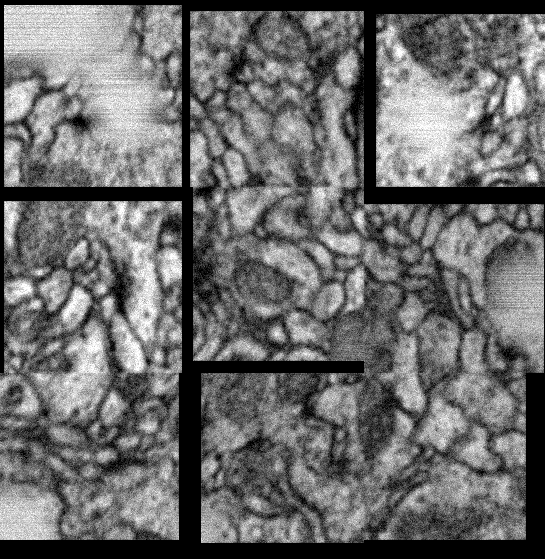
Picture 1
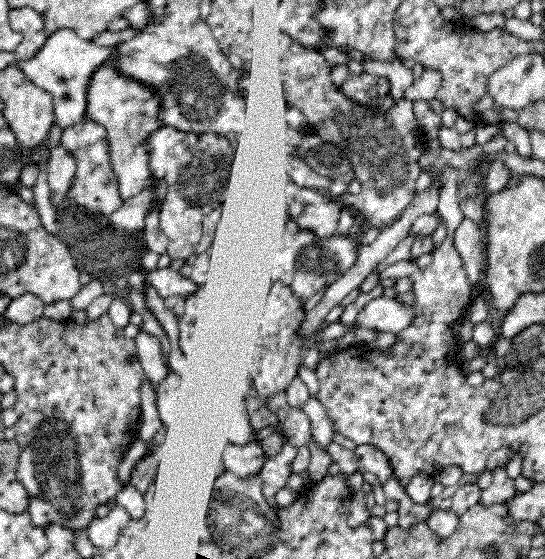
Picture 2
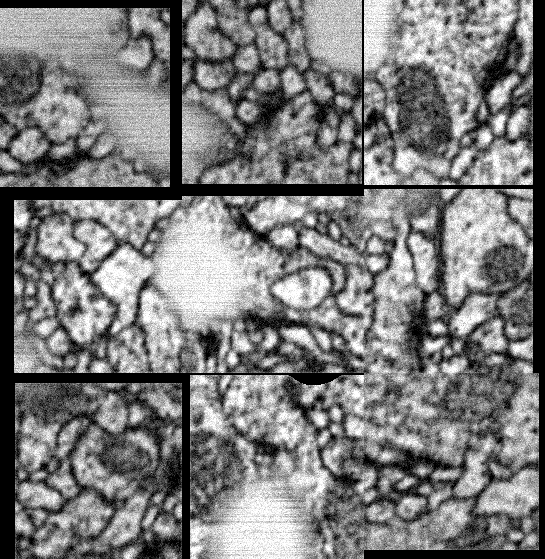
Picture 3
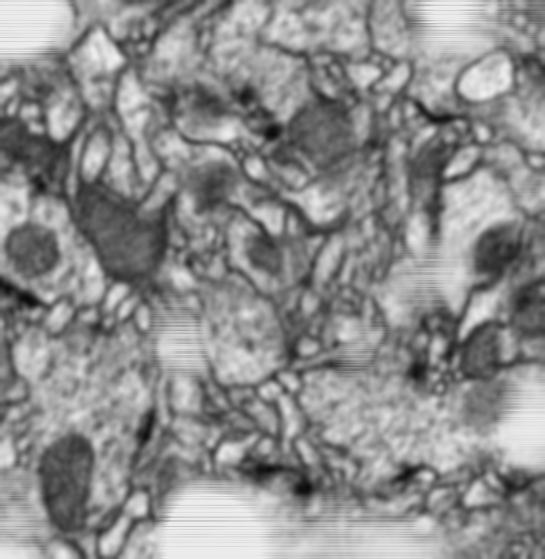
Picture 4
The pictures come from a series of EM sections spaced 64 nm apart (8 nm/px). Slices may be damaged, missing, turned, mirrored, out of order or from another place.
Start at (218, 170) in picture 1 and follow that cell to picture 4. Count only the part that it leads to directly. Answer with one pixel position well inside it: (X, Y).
(290, 378)

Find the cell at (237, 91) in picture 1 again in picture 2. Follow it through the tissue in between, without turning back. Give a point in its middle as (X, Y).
(301, 463)

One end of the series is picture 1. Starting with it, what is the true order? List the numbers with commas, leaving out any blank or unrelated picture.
1, 3, 2, 4

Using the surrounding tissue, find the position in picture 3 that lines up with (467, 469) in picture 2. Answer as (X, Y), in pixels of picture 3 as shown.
(442, 459)

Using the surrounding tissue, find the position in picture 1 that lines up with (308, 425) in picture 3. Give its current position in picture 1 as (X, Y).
(298, 489)

